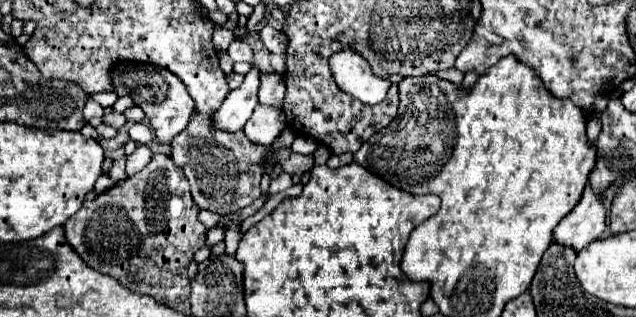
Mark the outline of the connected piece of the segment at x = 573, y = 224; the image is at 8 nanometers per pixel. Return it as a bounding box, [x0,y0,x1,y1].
[553,184,607,252]

